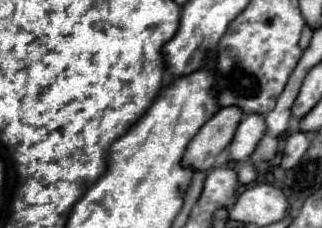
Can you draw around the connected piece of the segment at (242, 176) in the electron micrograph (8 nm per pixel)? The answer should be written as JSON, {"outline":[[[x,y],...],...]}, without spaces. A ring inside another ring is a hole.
{"outline":[[[248,163],[238,170],[238,180],[241,184],[249,184],[256,180],[257,172],[252,164]]]}

